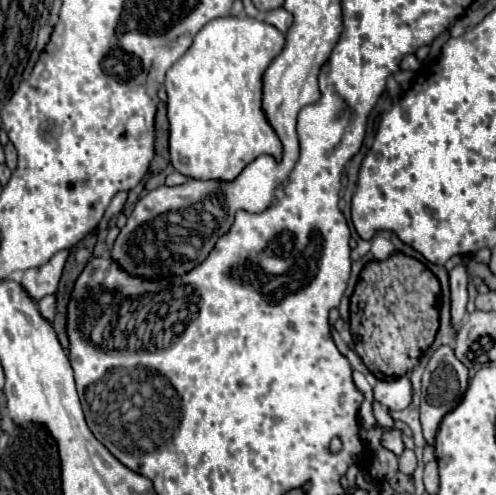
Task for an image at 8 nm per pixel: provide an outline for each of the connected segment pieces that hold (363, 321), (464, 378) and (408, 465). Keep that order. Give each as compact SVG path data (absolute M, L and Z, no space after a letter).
M392 253L388 259L372 261L362 269L354 293L350 297L350 329L354 337L354 349L372 375L382 381L398 379L420 361L422 353L432 345L438 329L436 293L440 293L438 279L420 261L402 253Z
M442 345L434 351L434 355L430 357L426 371L422 375L422 397L420 397L420 423L422 423L422 433L426 439L426 445L434 445L434 437L436 437L436 429L442 421L442 417L452 411L464 391L468 387L468 369L454 357L454 351L448 345Z
M406 449L406 451L398 457L398 463L400 463L400 473L412 475L414 469L416 469L416 455L414 455L414 451Z

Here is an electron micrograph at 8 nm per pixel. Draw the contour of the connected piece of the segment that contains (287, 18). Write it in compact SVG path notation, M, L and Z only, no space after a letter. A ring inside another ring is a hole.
M284 7L266 13L266 23L274 25L274 27L276 27L278 31L282 31L282 33L288 33L288 29L292 27L292 21L294 21L294 17L292 17Z

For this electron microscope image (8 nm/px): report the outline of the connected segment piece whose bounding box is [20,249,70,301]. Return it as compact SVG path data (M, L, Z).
M70 249L58 251L58 255L54 255L48 263L36 267L36 275L32 275L32 271L24 273L20 283L22 283L22 287L26 287L26 291L30 291L30 297L34 301L56 293L56 287L58 287L58 281L60 281L68 255L70 255Z

